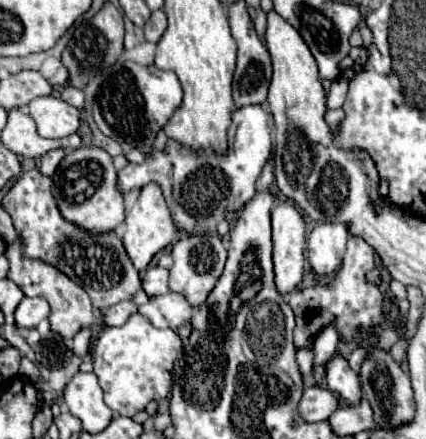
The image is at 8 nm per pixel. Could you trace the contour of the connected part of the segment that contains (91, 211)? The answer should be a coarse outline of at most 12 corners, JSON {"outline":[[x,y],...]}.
{"outline":[[99,147],[69,151],[53,199],[87,233],[123,223],[117,169]]}

